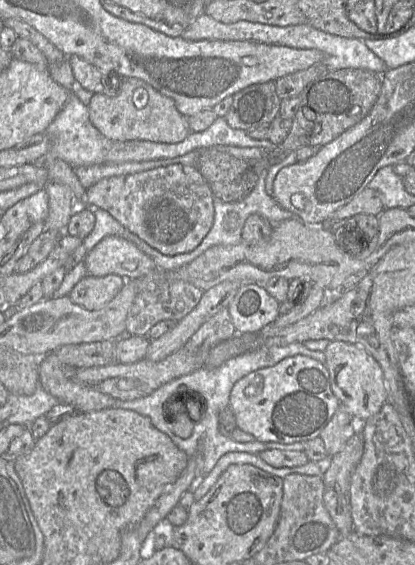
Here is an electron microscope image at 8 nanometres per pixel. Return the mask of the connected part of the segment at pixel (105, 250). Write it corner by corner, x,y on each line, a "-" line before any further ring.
118,236
103,238
83,260
87,275
104,277
117,275
123,279
135,279
156,269
153,260
136,245

